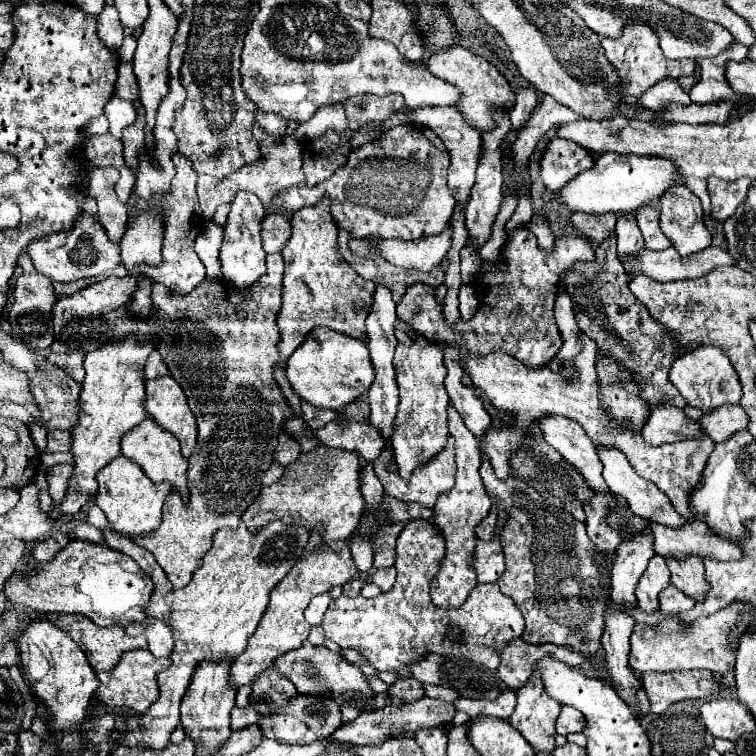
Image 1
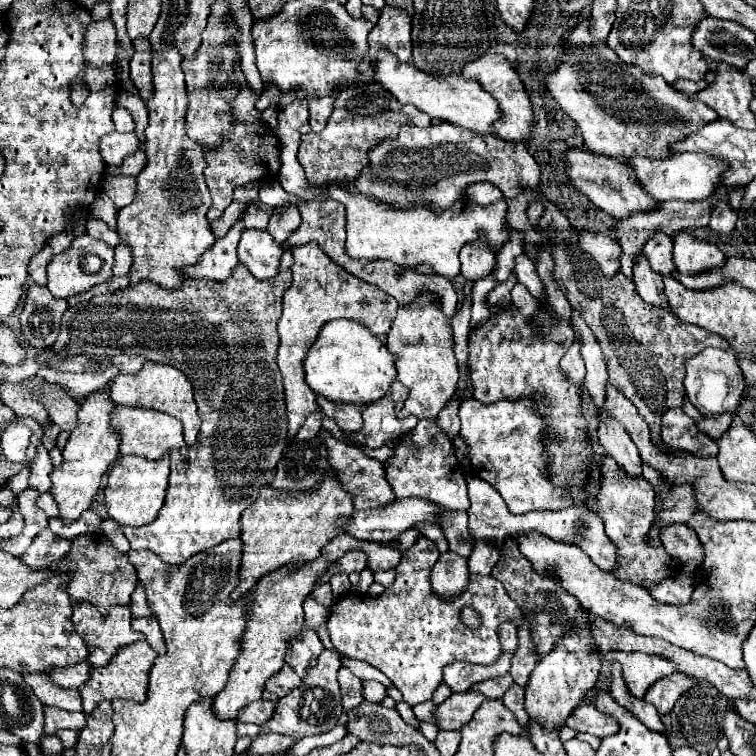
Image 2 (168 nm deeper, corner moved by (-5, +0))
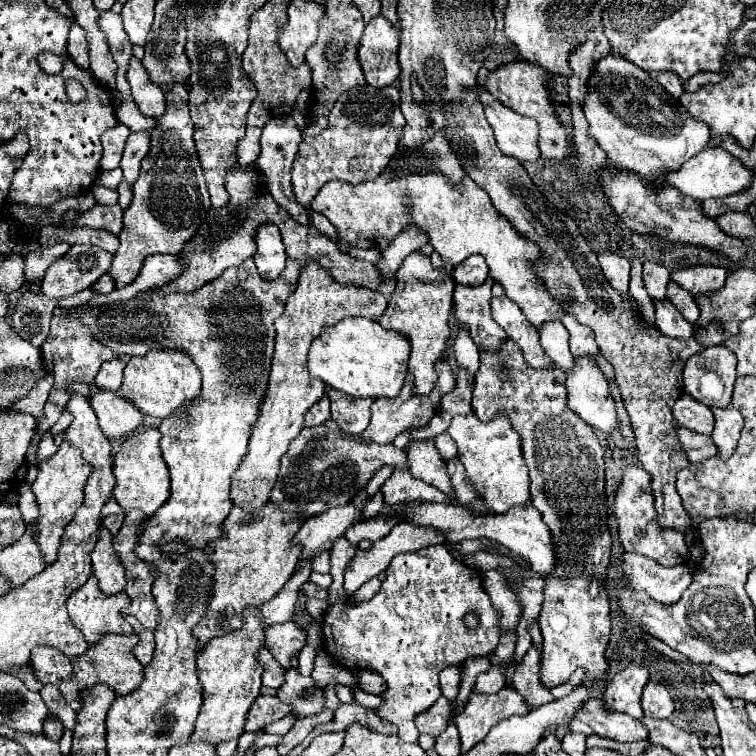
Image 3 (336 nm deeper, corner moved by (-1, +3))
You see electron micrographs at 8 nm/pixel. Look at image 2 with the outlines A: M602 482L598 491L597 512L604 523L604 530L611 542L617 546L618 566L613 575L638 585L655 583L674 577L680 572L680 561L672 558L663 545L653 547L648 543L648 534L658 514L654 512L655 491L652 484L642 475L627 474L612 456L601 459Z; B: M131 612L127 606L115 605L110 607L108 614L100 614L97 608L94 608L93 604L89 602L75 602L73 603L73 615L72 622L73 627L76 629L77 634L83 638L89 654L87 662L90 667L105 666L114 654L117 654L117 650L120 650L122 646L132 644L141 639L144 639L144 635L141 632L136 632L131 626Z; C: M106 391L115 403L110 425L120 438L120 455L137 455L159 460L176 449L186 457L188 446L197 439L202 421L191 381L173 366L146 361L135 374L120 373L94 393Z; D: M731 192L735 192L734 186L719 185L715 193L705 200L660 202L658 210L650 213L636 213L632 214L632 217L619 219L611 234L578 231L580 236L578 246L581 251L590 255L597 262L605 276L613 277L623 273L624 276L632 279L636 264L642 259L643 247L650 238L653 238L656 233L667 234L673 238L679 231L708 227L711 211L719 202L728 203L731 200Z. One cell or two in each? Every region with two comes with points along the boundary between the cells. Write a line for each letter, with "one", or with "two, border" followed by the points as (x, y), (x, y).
A: one
B: one
C: two, border (115, 404), (147, 407), (172, 415), (181, 423), (183, 438), (188, 445)
D: two, border (611, 233), (621, 249), (619, 259), (621, 272)

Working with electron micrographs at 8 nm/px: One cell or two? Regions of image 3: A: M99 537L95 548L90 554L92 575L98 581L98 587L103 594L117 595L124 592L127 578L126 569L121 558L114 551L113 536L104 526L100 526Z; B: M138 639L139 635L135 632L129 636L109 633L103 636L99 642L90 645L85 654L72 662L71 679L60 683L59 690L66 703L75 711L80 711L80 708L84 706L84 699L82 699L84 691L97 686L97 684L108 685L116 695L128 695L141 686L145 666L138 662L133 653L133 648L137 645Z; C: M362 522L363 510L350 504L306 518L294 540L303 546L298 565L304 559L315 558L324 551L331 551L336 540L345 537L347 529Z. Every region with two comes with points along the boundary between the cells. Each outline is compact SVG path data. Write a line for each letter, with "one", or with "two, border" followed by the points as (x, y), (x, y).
A: one
B: one
C: one

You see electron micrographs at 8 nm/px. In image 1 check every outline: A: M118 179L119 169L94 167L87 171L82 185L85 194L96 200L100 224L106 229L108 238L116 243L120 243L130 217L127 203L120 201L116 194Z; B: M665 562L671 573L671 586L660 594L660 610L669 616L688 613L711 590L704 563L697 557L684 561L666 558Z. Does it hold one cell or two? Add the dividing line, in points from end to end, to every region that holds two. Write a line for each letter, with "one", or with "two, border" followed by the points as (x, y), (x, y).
A: one
B: two, border (671, 585), (673, 584), (696, 601)

